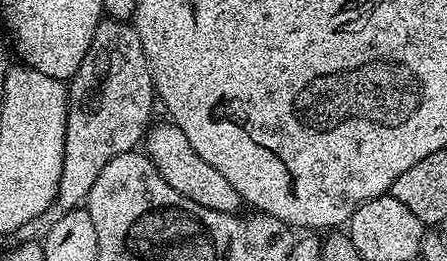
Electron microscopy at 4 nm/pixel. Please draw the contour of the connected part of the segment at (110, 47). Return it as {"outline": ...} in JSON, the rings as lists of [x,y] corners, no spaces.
{"outline":[[[104,18],[99,21],[93,34],[93,42],[89,42],[89,50],[69,81],[67,93],[67,133],[65,134],[65,154],[63,155],[63,177],[59,183],[59,195],[55,203],[43,215],[25,222],[17,233],[23,242],[39,242],[53,230],[54,224],[69,210],[80,207],[86,201],[89,190],[93,190],[93,182],[97,182],[97,174],[117,158],[117,154],[136,151],[152,123],[151,111],[157,108],[155,83],[149,70],[149,62],[145,58],[145,50],[141,46],[141,38],[137,34],[134,23]]]}

